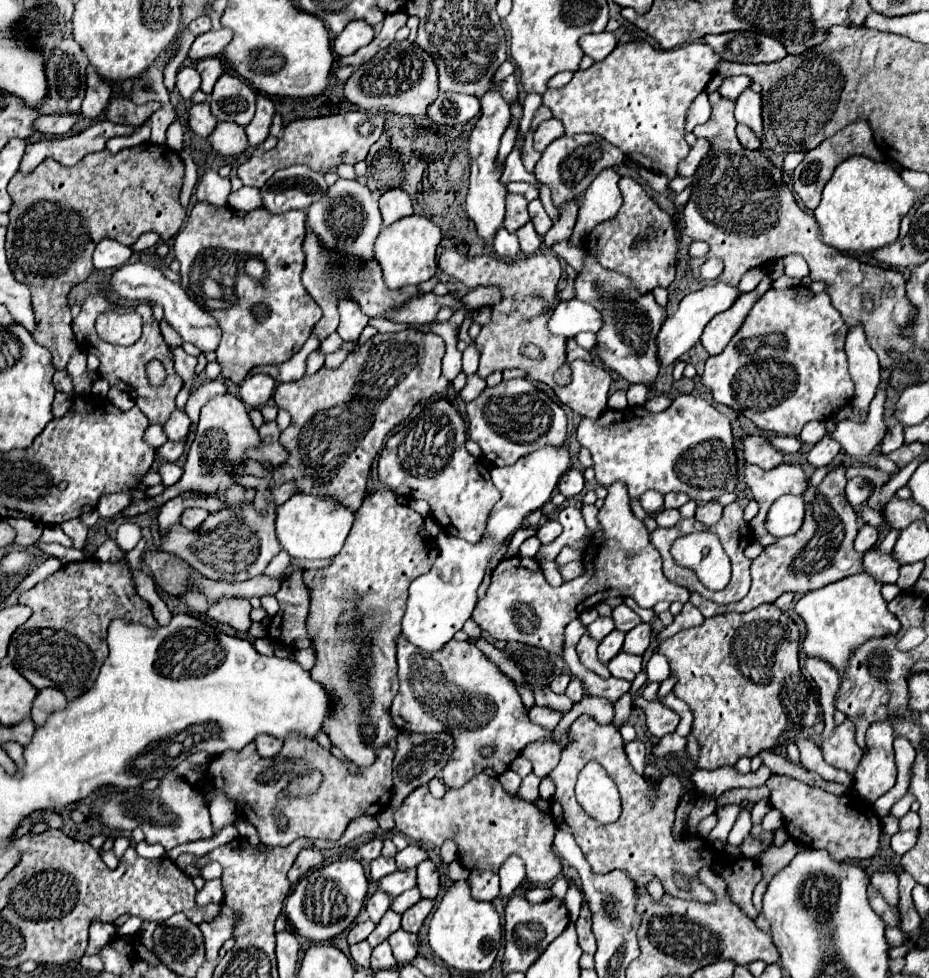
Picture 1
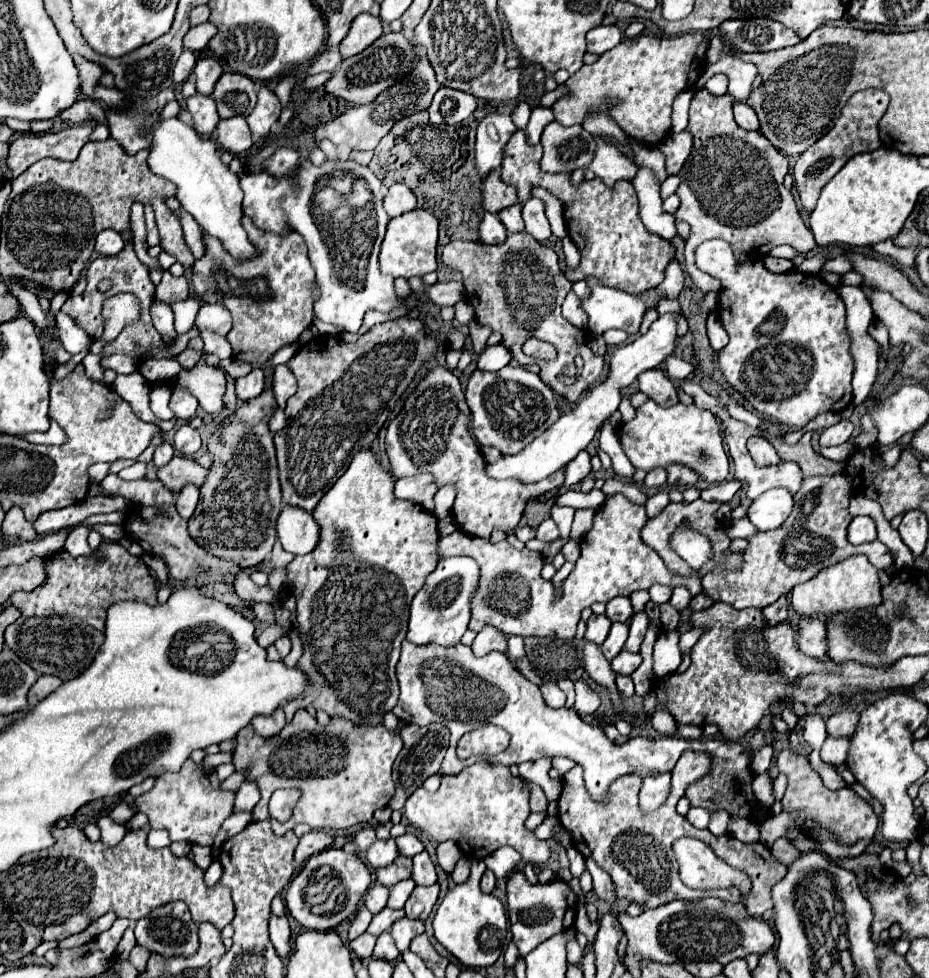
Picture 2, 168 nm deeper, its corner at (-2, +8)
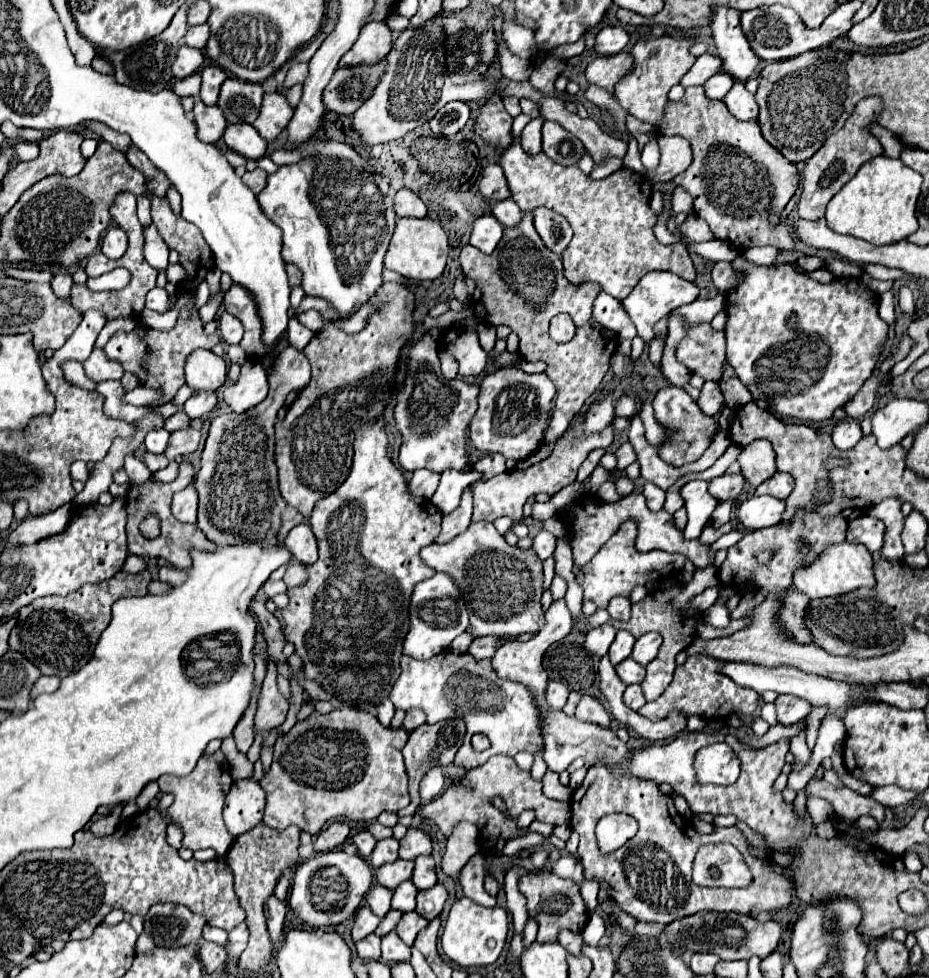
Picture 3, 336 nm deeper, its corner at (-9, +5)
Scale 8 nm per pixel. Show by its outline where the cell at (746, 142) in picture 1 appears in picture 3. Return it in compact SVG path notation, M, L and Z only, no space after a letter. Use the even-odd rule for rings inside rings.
M735 83L731 87L731 91L725 95L723 103L727 105L729 113L741 121L749 121L749 119L757 119L759 115L759 107L755 103L755 97L745 89L743 83Z

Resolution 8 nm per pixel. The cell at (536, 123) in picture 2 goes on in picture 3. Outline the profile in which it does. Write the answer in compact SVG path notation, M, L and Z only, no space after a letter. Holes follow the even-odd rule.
M533 119L521 133L519 137L519 143L521 147L531 153L531 155L537 155L541 153L541 125L543 125L543 119Z

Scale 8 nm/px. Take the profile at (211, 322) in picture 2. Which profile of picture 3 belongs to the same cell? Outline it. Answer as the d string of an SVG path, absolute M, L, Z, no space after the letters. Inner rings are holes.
M223 313L221 319L219 319L219 333L221 333L221 337L223 337L223 341L227 345L237 345L241 341L241 337L243 337L241 321L235 319L229 313Z

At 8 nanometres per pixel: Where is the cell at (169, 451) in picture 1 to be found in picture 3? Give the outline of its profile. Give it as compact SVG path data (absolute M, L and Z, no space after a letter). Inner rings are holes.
M191 427L173 431L171 439L169 439L169 447L165 449L165 455L169 459L173 459L177 455L189 455L189 453L193 453L197 449L199 439L201 439L201 433L191 429Z

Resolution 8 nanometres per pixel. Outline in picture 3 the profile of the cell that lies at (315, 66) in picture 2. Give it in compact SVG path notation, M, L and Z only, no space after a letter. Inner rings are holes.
M295 63L295 65L287 71L287 77L285 77L281 89L285 91L285 89L293 87L295 83L303 83L305 77L307 77L307 63Z

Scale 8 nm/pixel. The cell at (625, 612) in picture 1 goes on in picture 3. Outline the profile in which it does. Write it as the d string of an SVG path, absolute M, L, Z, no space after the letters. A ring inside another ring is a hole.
M613 597L607 607L609 615L619 621L629 621L631 617L631 601L627 597Z

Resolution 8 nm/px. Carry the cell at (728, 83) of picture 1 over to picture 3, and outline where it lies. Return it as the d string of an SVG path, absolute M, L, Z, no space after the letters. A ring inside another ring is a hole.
M715 73L713 77L709 77L705 81L703 89L705 89L705 95L709 99L723 99L725 93L733 87L733 83L735 81L733 81L733 77L729 73Z

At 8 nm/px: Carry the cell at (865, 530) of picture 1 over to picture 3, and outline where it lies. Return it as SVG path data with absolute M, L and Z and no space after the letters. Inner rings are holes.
M861 515L853 521L849 521L847 539L851 543L863 543L871 553L875 553L875 551L881 551L881 547L883 547L883 533L885 533L885 527L879 519Z

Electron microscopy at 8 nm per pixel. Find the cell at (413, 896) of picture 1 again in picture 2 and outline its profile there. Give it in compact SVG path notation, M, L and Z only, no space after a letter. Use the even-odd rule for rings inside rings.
M412 878L402 880L402 882L398 882L396 886L392 886L392 888L390 888L388 906L390 906L390 908L404 908L404 904L406 904L408 896L412 894L414 886L416 886L416 884L414 884L414 880L412 880Z

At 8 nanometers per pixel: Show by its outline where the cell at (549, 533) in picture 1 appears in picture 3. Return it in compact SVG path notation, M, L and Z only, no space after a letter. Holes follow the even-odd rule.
M539 531L539 533L533 537L533 549L535 549L535 553L539 555L541 561L553 555L553 551L555 551L555 541L557 541L557 537L551 535L549 531Z

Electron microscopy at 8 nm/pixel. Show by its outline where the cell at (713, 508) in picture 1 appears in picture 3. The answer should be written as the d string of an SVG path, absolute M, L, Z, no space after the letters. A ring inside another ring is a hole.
M723 473L709 481L709 493L719 501L737 499L737 495L743 491L743 485L745 485L745 479L739 473L735 473L735 475Z

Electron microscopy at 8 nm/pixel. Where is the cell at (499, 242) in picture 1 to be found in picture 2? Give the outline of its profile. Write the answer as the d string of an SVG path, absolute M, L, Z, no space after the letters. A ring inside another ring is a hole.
M486 212L482 224L480 224L480 242L482 244L502 244L506 242L506 226L498 220L496 214Z

